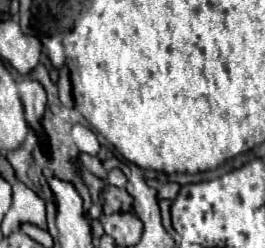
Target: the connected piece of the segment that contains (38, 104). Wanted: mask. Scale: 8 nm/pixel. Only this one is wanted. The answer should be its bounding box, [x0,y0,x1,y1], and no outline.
[18,77,48,129]

